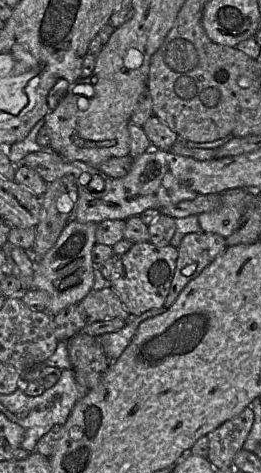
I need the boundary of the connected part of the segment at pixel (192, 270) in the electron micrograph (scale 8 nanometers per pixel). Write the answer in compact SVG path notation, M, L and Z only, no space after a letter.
M189 233L181 240L175 273L163 307L168 309L182 289L226 248L226 239L214 233Z

